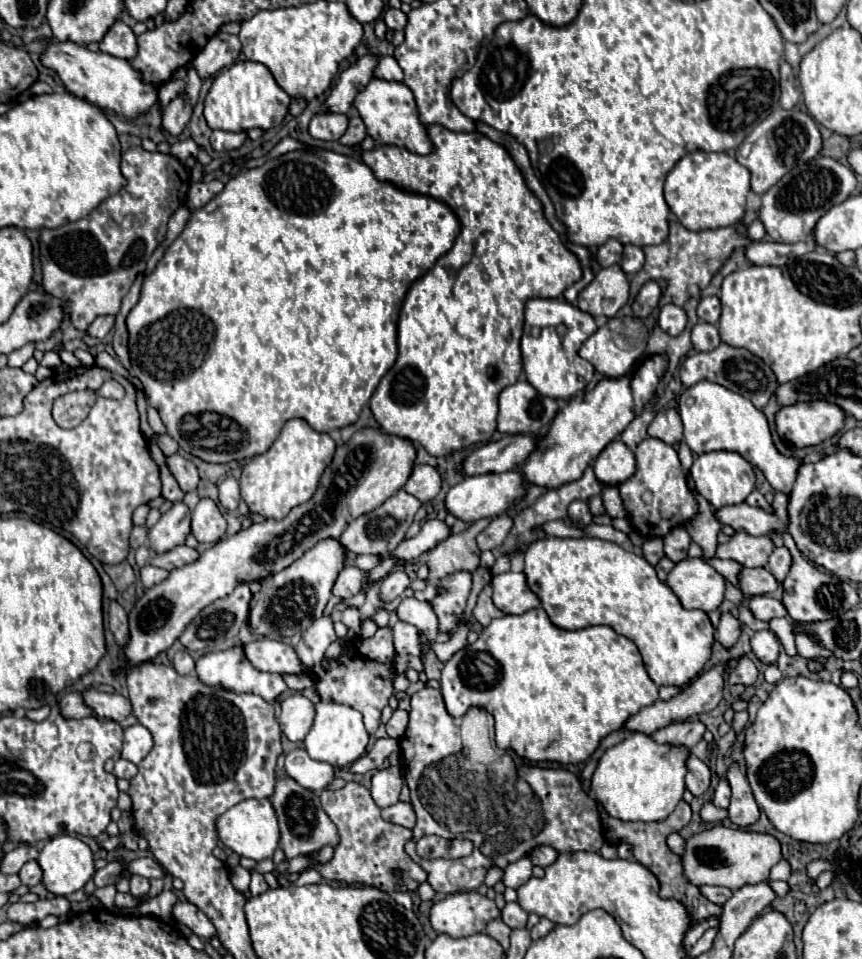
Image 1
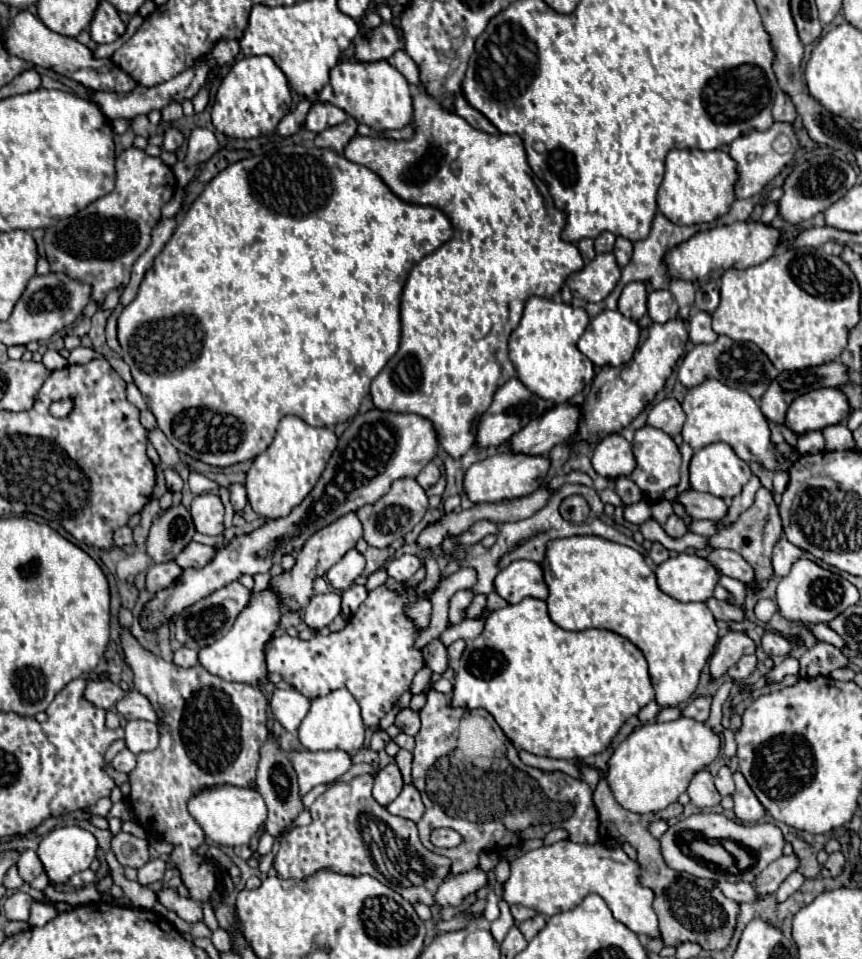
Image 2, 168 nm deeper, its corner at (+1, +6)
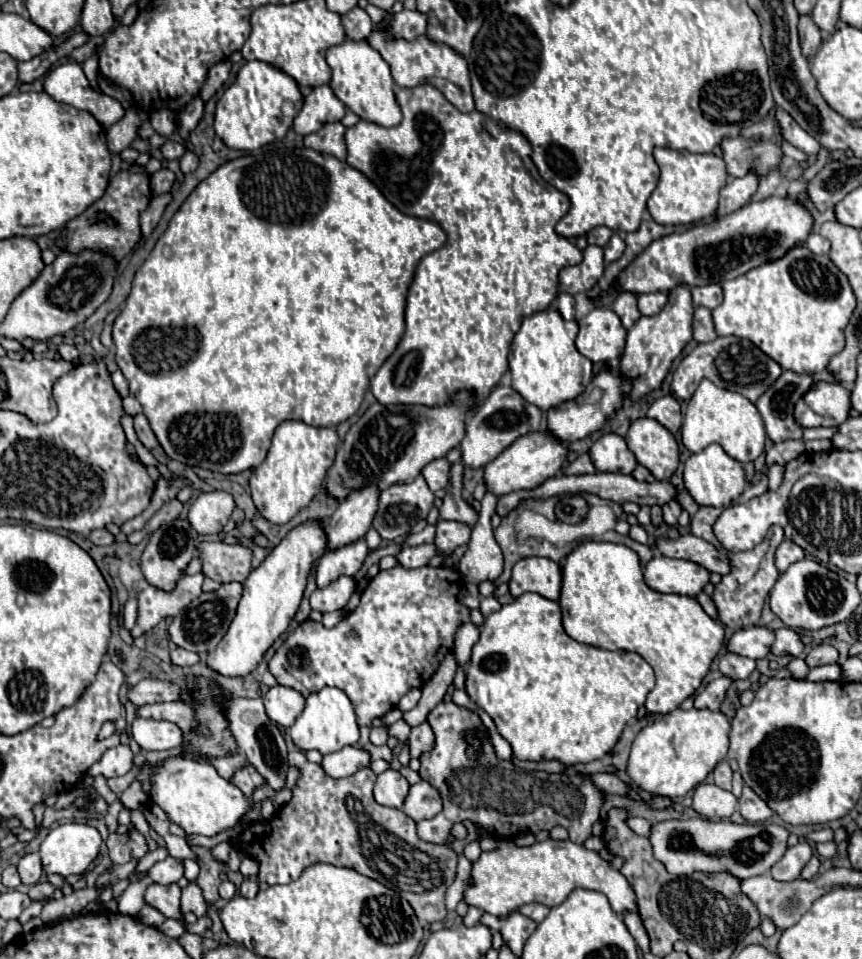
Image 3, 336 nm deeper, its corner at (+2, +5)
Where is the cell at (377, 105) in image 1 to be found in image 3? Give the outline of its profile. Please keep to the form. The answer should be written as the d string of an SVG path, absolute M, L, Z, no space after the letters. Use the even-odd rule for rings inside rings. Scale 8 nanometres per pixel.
M345 39L341 45L333 45L327 49L327 63L333 71L331 87L335 95L357 113L361 119L371 119L383 127L395 127L399 119L399 105L395 103L395 81L391 79L391 71L383 57L367 43L367 41L353 41Z

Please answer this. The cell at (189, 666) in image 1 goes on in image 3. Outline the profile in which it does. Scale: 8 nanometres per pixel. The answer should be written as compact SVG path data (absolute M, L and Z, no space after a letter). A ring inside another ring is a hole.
M177 647L175 651L171 651L171 661L177 667L187 667L187 665L195 665L199 661L199 655L193 653L193 651L187 651L187 649Z

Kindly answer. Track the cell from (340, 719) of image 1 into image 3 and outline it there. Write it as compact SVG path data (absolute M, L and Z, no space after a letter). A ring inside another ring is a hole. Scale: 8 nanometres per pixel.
M323 687L321 691L315 691L307 697L303 713L289 727L289 735L301 751L317 749L321 755L327 755L343 749L345 745L355 745L359 739L359 725L347 695L337 687Z

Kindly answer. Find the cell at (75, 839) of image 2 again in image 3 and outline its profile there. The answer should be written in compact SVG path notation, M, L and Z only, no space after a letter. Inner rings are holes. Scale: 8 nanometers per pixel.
M63 823L47 833L41 843L43 871L61 877L81 875L97 859L101 835L85 823Z

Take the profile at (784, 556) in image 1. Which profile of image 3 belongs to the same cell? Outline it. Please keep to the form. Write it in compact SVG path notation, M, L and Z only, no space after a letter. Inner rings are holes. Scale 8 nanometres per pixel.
M783 541L779 547L777 547L777 551L775 551L775 563L777 563L777 569L783 573L791 563L795 563L795 561L801 561L805 557L805 551L799 547L799 545L795 545L793 541Z

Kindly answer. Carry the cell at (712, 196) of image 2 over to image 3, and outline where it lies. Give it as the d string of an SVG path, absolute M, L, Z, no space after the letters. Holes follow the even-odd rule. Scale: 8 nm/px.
M655 149L653 157L655 157L655 163L659 165L661 175L655 191L647 201L647 209L657 223L689 225L715 215L719 191L721 187L725 187L729 177L721 157L713 153L693 155L689 151L675 151L675 149Z

